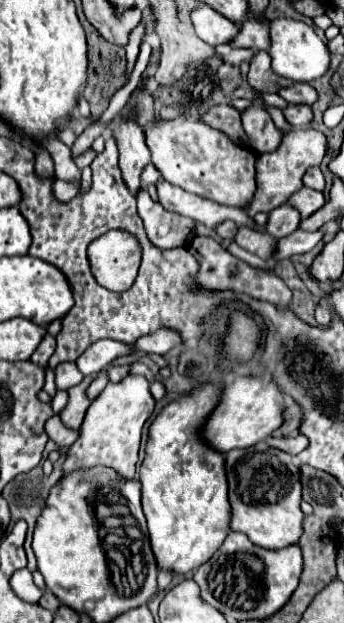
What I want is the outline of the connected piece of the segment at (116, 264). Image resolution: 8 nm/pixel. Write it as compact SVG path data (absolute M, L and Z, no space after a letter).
M111 230L89 246L93 276L101 286L113 292L125 292L137 276L141 250L135 238L121 230Z

